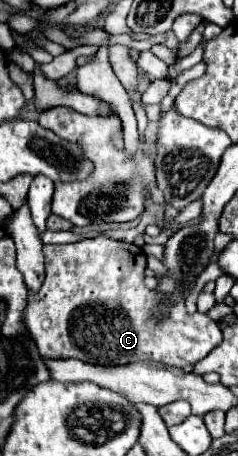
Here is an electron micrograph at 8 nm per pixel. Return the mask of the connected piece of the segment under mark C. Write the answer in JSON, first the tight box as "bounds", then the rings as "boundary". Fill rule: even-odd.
{"bounds":[23,235,221,367],"boundary":[[[99,235],[69,245],[45,245],[47,277],[39,293],[29,293],[23,321],[33,335],[43,359],[81,359],[93,365],[127,365],[133,361],[159,361],[173,367],[187,367],[201,361],[221,343],[221,329],[203,313],[189,315],[183,297],[159,295],[143,283],[147,259],[133,243],[123,243]],[[171,301],[171,309],[157,317],[157,305]]]}

